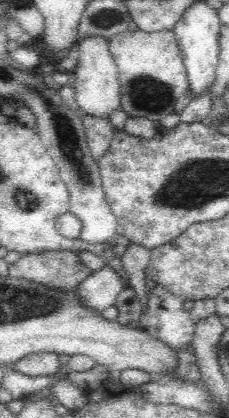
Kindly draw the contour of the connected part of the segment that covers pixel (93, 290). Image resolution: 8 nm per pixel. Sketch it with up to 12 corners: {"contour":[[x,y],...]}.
{"contour":[[105,265],[76,293],[78,301],[103,312],[117,301],[124,282]]}

